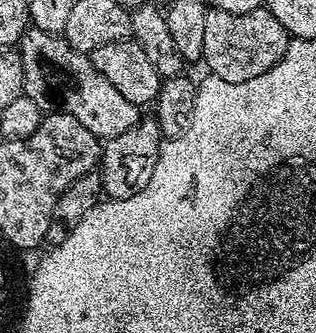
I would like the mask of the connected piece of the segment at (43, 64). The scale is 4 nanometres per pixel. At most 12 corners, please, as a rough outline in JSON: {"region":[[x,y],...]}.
{"region":[[28,28],[23,93],[100,140],[139,123],[66,38]]}

